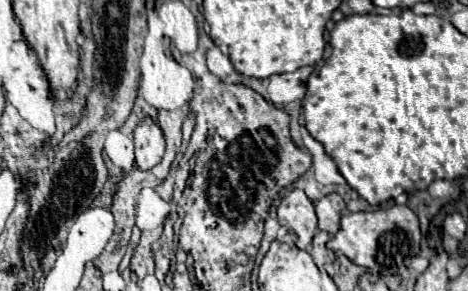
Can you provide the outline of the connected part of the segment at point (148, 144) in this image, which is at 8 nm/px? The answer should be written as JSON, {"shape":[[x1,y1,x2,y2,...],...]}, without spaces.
{"shape":[[144,119,134,131,134,147,136,147,134,165,140,171,148,171,154,165,158,165,158,161,164,155,164,135,158,123,154,123,152,119]]}

